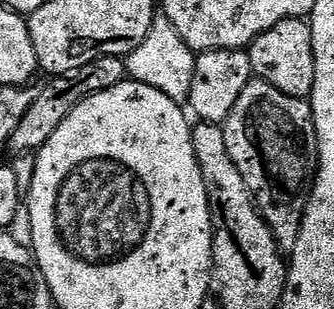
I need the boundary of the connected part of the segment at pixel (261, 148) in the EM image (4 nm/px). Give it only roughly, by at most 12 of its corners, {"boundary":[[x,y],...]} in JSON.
{"boundary":[[254,77],[223,126],[282,252],[317,180],[312,102]]}

